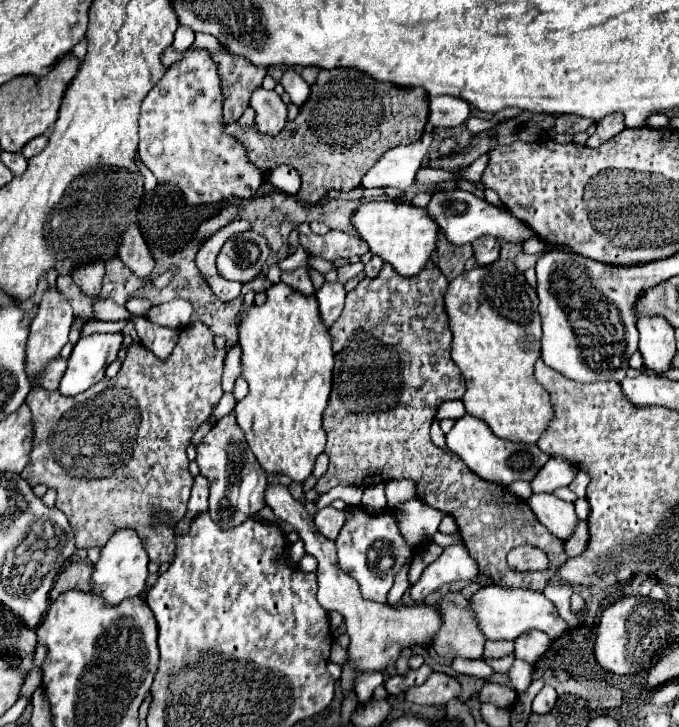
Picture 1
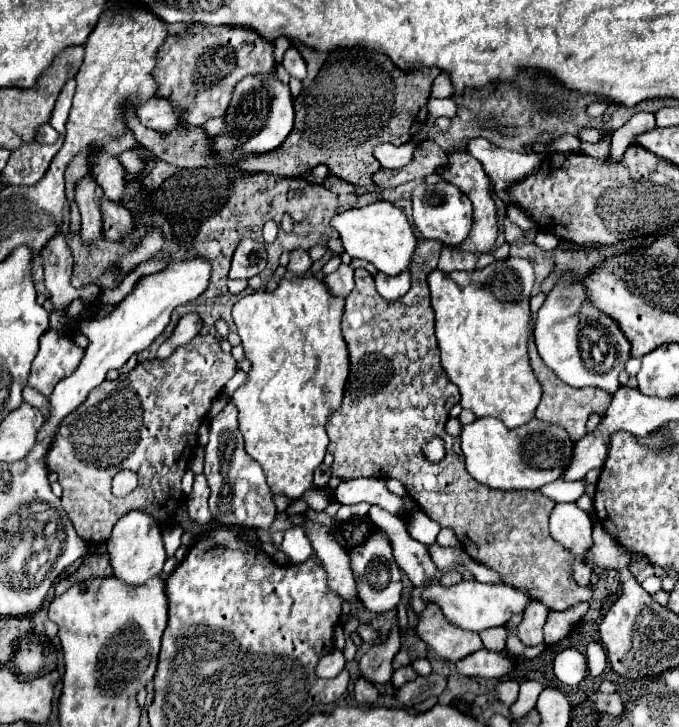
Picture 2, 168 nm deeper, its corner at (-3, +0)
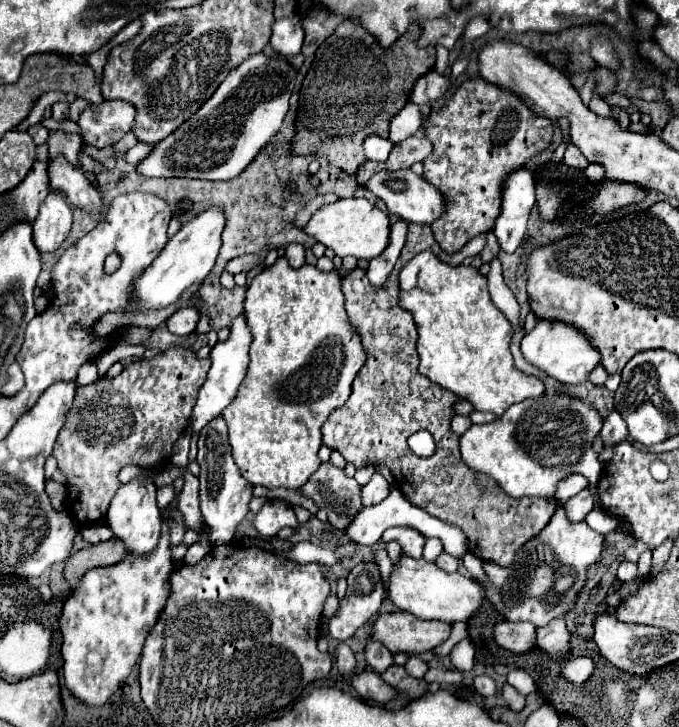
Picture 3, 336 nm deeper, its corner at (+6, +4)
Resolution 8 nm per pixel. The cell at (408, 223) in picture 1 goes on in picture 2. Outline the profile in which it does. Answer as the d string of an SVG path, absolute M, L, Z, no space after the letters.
M385 200L371 202L363 208L347 210L335 216L329 226L339 232L345 252L351 258L367 260L375 264L379 272L385 272L389 276L395 276L397 272L403 272L409 268L409 260L413 258L413 252L417 246L417 234L411 230L403 210L399 210L395 204L385 202Z

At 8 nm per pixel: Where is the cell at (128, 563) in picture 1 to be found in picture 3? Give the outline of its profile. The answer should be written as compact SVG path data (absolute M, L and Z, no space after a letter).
M136 478L124 484L108 506L106 524L114 532L114 538L126 546L128 556L148 556L162 536L162 514L156 504L156 486L152 480Z

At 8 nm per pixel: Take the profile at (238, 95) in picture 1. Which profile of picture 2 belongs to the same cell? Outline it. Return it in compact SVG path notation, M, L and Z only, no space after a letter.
M187 24L179 34L169 34L157 50L157 66L153 68L153 78L157 82L157 98L165 98L177 110L181 124L201 126L211 118L225 116L229 100L233 96L235 84L249 74L267 74L275 66L273 42L259 36L253 28L247 26L209 26L209 24Z

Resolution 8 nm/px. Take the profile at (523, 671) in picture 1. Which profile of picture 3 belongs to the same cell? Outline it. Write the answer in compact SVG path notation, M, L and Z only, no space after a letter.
M464 638L460 640L452 652L450 652L450 660L452 660L452 666L460 672L466 672L466 670L472 670L474 666L474 646L470 642L470 638Z

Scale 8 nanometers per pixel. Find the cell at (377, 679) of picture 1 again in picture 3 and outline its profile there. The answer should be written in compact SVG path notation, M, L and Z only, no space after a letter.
M368 640L366 648L364 648L364 658L368 662L368 666L382 674L388 666L392 666L392 652L388 652L388 648L384 644L380 644L378 640Z

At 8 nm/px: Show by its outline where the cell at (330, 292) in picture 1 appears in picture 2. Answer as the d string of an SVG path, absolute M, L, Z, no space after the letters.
M341 264L333 274L329 274L327 278L325 278L325 284L329 286L329 290L335 294L335 296L347 296L351 290L353 290L353 286L355 286L355 282L353 282L353 268L351 266L345 266L345 264Z

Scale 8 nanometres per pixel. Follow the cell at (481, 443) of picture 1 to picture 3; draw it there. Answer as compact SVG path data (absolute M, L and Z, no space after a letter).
M534 398L512 404L500 418L490 424L472 424L460 436L460 454L464 464L476 474L484 474L496 480L504 492L512 498L524 496L552 496L558 480L568 474L582 474L590 484L596 484L602 472L602 464L592 450L592 440L600 432L600 414L586 400L568 400L568 398Z

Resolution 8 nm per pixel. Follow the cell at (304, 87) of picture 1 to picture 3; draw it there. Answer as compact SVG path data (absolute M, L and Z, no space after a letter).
M300 16L276 20L272 24L270 44L276 52L280 52L284 56L300 54L302 38L304 38L304 32L302 32L302 26L300 26Z

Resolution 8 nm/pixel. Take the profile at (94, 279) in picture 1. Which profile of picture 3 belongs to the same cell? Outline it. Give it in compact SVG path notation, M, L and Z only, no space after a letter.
M50 132L48 138L50 156L64 156L66 160L72 160L72 164L80 166L80 152L82 152L82 138L78 134L66 134L66 132Z

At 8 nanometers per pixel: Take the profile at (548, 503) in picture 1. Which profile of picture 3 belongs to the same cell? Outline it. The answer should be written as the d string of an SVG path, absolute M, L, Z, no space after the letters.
M558 506L548 526L516 554L520 564L514 564L512 568L500 568L496 564L484 562L484 572L490 580L490 586L482 584L486 598L506 620L546 626L552 618L572 608L576 594L584 584L586 568L600 560L602 546L602 534L588 528L586 522L572 522L566 516L566 510Z

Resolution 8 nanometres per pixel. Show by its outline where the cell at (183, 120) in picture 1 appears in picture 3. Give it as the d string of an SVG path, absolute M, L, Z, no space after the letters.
M104 100L100 106L88 106L78 126L82 130L84 144L104 148L114 146L126 132L130 132L136 120L136 108L122 100Z

